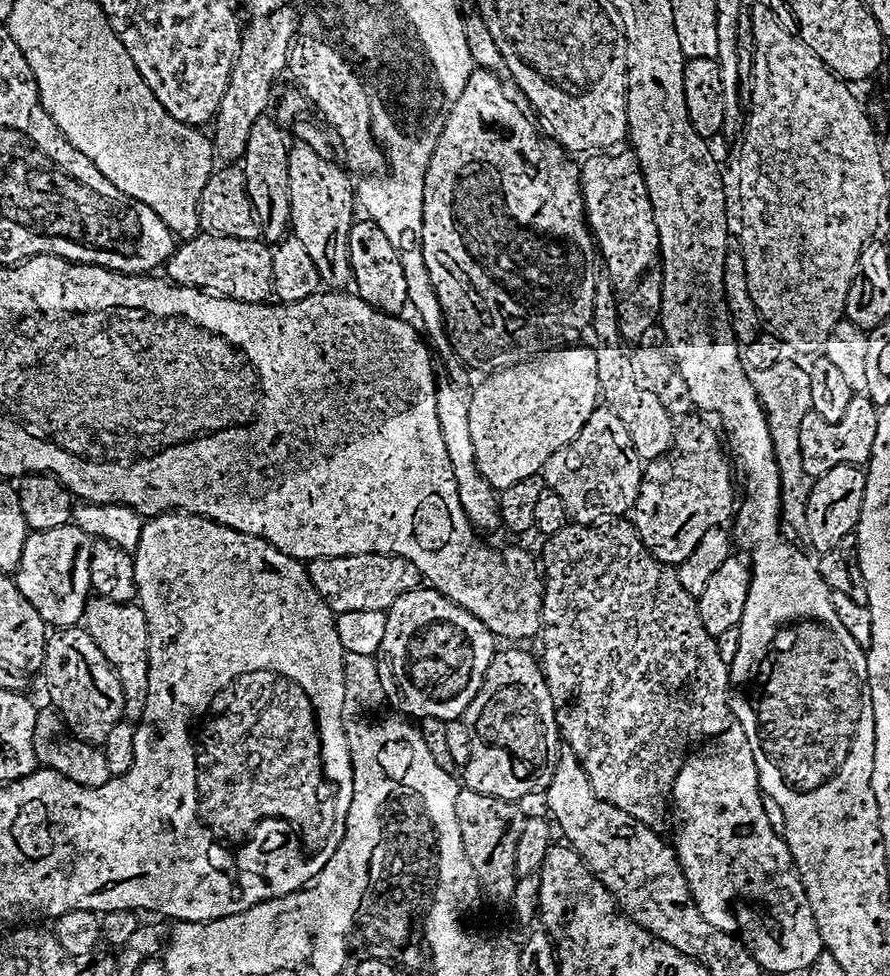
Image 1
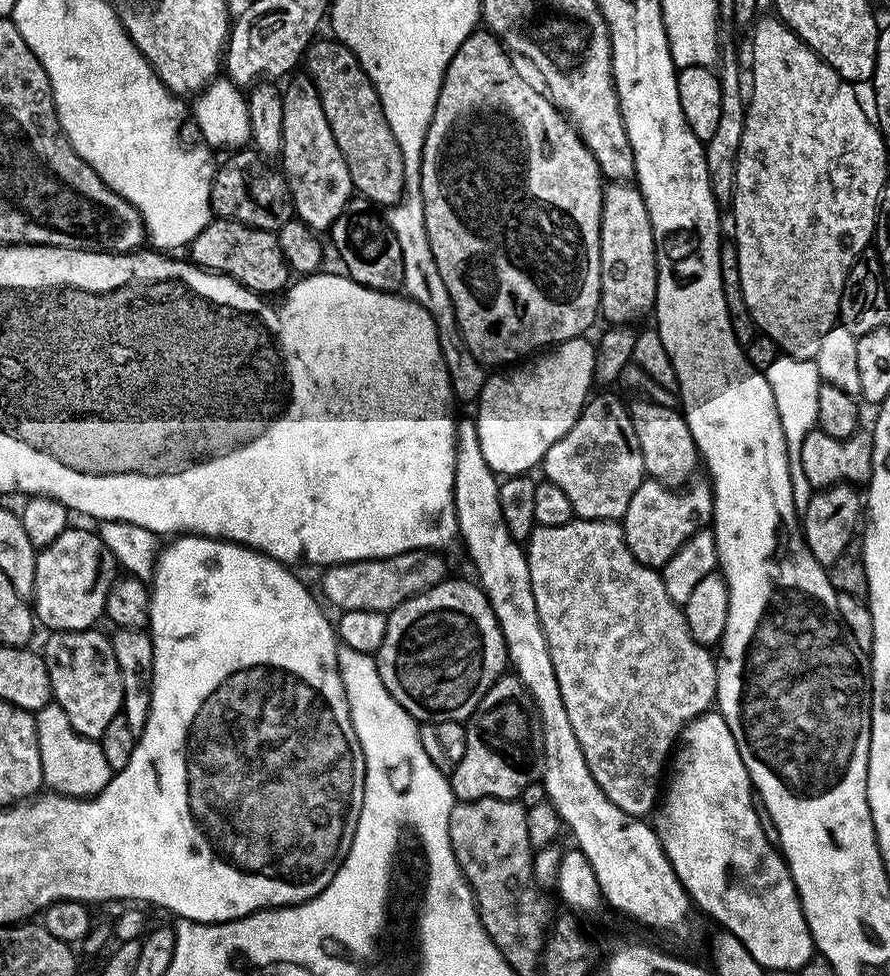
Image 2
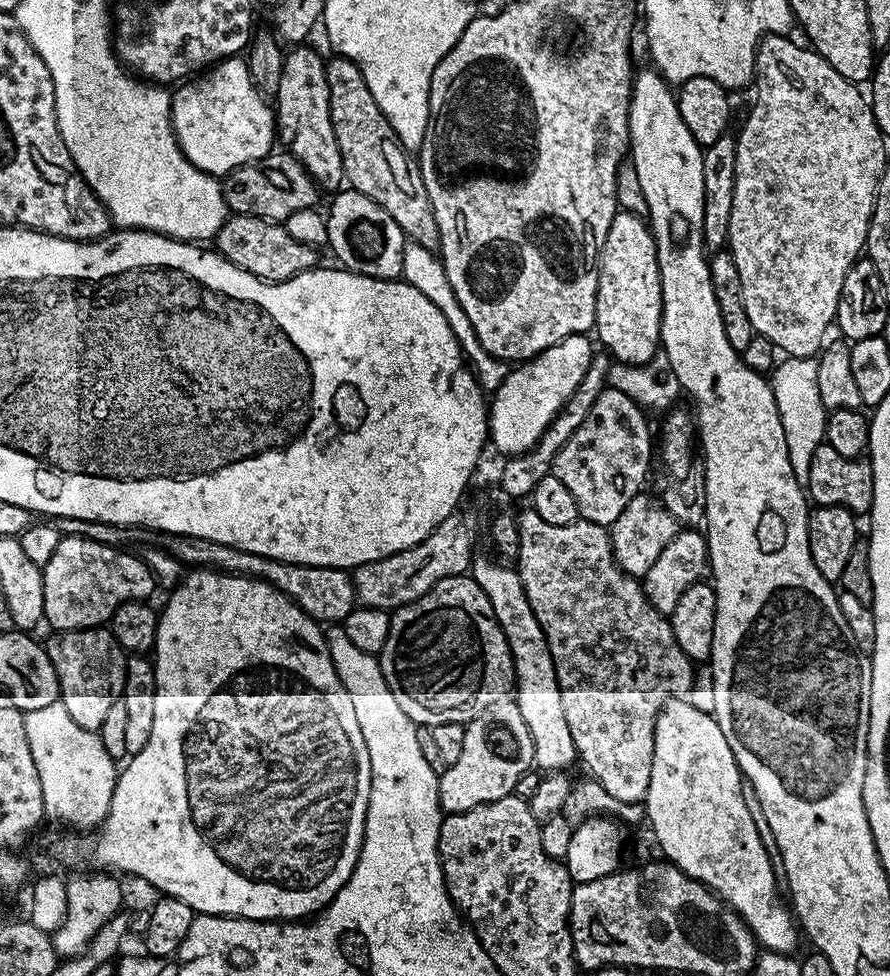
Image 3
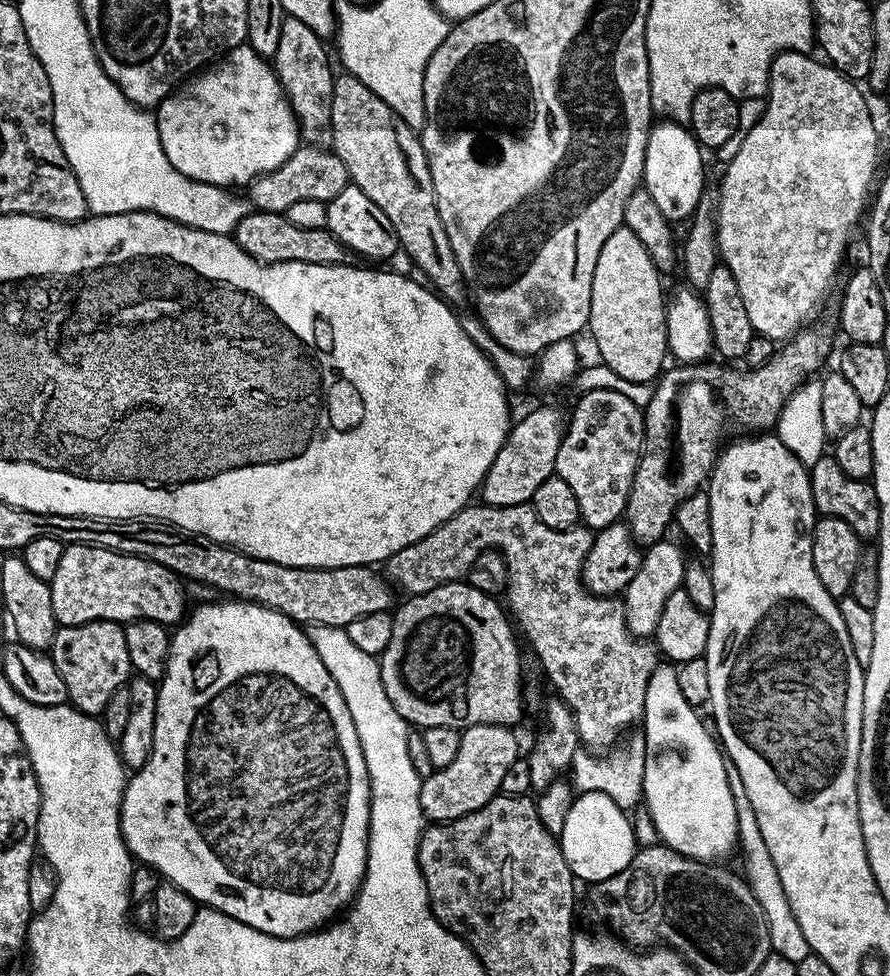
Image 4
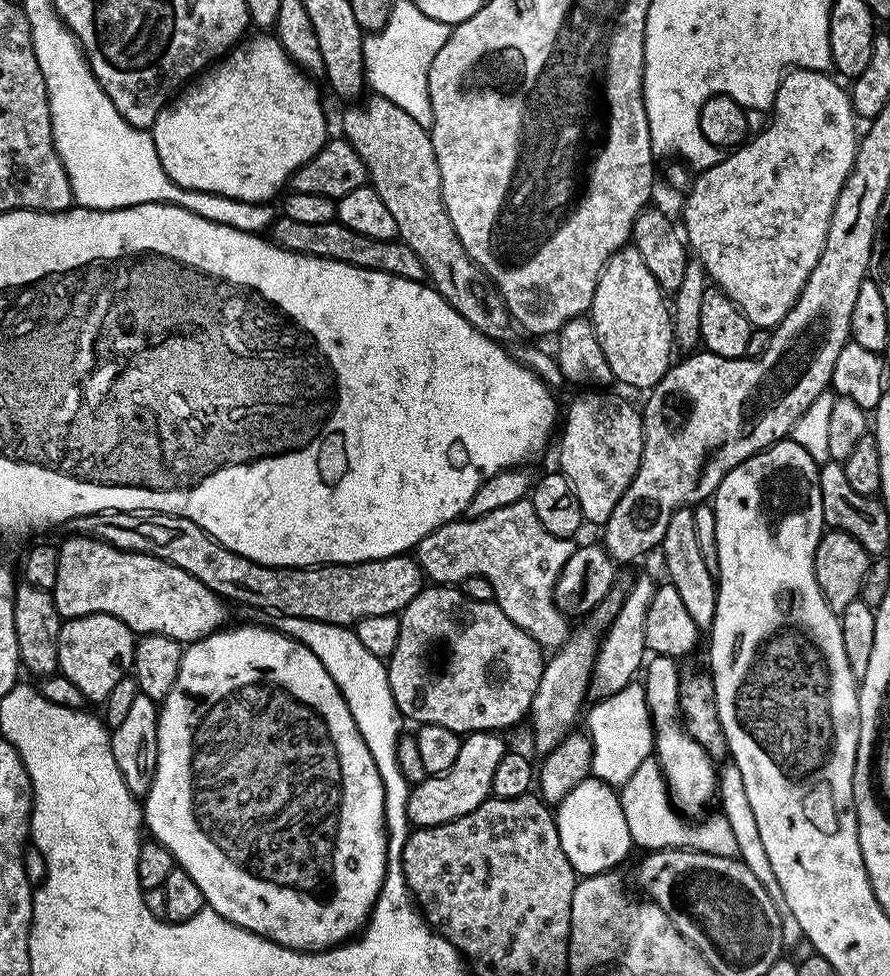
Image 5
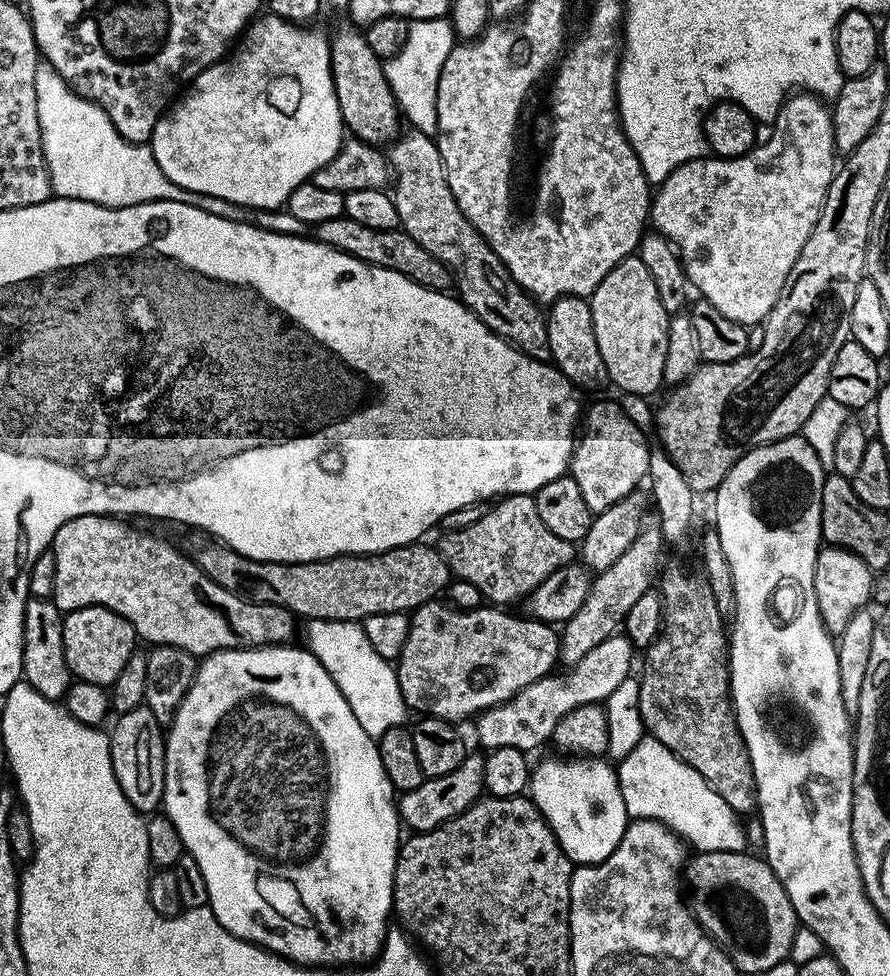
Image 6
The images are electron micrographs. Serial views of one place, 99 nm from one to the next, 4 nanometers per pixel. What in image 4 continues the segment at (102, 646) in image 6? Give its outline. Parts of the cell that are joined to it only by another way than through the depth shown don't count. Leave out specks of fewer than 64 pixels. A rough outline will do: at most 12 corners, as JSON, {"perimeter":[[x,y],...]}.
{"perimeter":[[124,624],[57,627],[50,655],[73,708],[103,713],[133,675]]}

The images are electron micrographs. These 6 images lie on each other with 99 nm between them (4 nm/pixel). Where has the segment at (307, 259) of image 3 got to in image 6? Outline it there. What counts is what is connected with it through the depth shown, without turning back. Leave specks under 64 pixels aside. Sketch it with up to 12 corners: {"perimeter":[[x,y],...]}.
{"perimeter":[[342,215],[314,236],[427,288],[448,290],[448,267],[403,230],[370,230]]}

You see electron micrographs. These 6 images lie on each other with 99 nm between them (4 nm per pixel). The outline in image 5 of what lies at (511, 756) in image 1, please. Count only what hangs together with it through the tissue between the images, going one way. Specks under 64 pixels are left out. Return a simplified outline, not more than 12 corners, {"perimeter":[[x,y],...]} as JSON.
{"perimeter":[[469,732],[458,762],[408,793],[408,822],[462,818],[492,796],[506,745]]}

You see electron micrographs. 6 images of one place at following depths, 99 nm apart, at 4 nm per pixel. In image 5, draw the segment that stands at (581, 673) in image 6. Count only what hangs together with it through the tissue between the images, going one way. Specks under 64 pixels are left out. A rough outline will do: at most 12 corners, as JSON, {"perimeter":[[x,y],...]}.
{"perimeter":[[640,576],[598,644],[590,692],[637,679],[657,581]]}

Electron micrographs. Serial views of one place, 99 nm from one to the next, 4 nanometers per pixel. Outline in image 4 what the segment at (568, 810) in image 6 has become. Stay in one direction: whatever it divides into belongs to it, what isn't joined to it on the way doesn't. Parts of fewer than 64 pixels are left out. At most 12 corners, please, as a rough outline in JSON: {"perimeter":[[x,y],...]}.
{"perimeter":[[598,792],[575,797],[558,839],[589,885],[638,851],[629,813]]}

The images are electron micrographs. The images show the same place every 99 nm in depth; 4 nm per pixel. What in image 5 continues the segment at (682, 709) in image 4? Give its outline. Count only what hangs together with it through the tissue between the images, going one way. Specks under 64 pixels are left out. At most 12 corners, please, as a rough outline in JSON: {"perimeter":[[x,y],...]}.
{"perimeter":[[653,655],[644,685],[654,758],[685,817],[718,792],[718,768],[680,719],[677,659]]}

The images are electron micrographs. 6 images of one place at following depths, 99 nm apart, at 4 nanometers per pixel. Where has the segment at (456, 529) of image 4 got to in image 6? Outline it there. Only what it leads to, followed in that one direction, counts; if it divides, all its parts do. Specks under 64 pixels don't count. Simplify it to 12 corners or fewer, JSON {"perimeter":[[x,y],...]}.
{"perimeter":[[532,494],[445,531],[455,579],[512,606],[574,560]]}

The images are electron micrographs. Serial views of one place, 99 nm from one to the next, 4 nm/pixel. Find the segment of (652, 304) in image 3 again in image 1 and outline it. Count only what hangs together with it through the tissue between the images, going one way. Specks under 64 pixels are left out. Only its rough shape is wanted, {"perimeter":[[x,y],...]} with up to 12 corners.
{"perimeter":[[631,151],[578,171],[603,271],[624,294],[657,263],[660,239]]}

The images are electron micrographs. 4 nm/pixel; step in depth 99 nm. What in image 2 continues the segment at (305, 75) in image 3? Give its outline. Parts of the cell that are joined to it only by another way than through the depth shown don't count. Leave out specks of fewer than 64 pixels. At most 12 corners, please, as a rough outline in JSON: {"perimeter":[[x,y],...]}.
{"perimeter":[[312,81],[282,95],[294,216],[324,234],[353,199]]}

